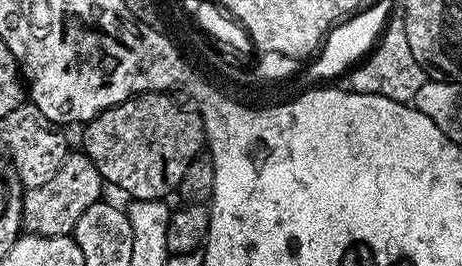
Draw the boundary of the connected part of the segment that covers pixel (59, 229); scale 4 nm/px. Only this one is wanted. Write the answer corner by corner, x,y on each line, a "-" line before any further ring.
72,151
61,170
45,182
45,186
30,189
23,198
22,227
32,236
71,236
77,226
77,218
89,210
91,204
100,203
99,196
105,189
103,176
97,166
82,151

